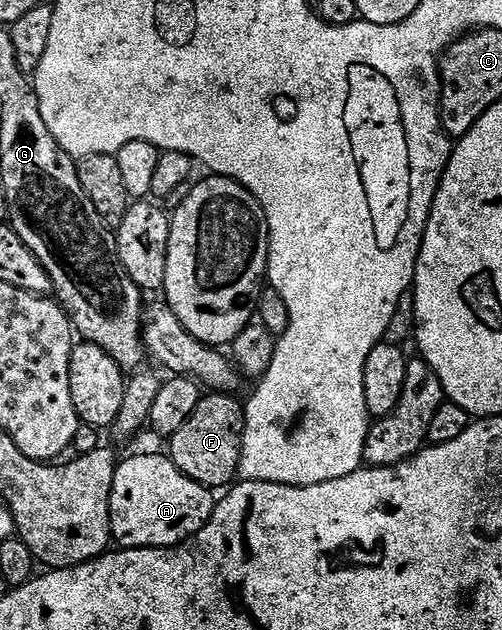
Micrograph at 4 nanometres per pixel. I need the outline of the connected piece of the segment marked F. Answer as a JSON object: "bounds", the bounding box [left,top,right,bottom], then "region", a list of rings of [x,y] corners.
{"bounds":[167,393,243,489],"region":[[[233,393],[202,394],[192,419],[168,440],[167,454],[187,477],[218,489],[224,483],[232,484],[239,458],[239,424],[243,419],[243,403]]]}

